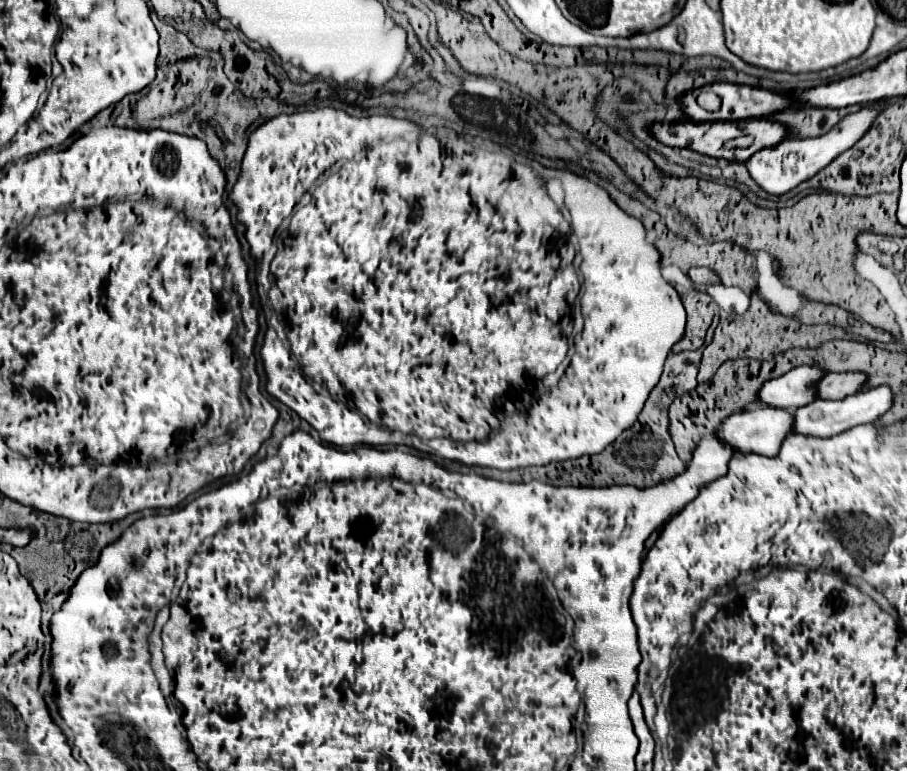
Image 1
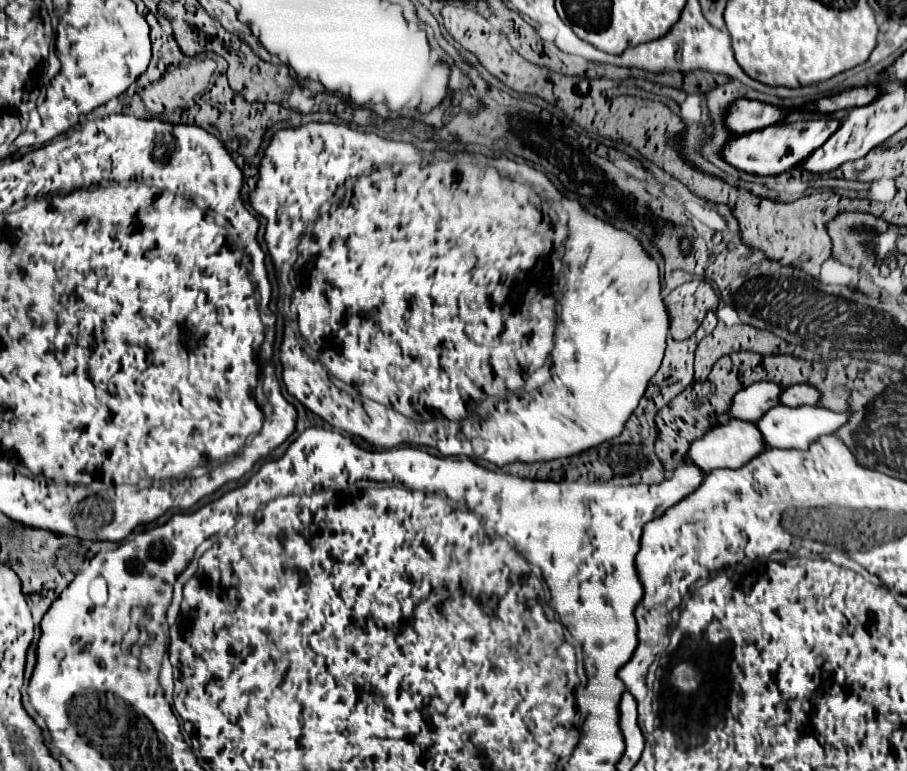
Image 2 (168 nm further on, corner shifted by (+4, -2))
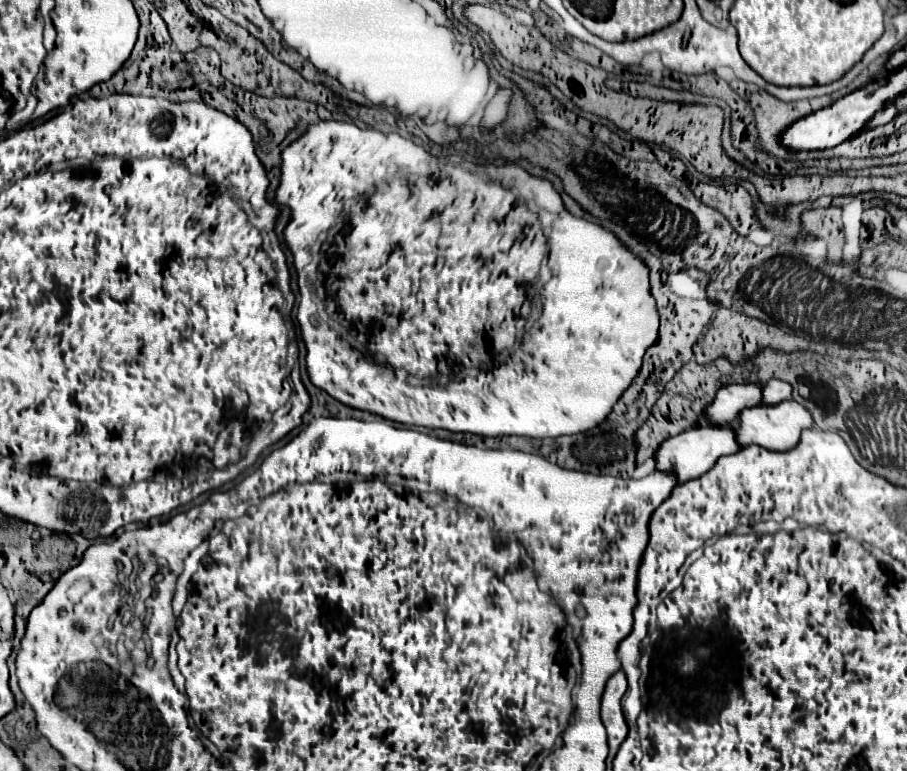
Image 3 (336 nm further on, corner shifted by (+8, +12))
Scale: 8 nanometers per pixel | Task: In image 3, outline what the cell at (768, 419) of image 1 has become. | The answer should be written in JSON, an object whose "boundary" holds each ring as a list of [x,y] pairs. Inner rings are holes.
{"boundary":[[[713,425],[693,427],[675,437],[669,437],[667,441],[663,441],[663,445],[659,445],[659,449],[655,451],[655,469],[675,473],[677,485],[683,485],[707,473],[719,457],[731,455],[735,451],[739,451],[739,443],[735,441],[735,433],[731,427],[713,427]]]}

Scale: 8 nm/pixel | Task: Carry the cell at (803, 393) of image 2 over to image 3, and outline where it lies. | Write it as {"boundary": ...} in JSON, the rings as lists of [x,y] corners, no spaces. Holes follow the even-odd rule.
{"boundary":[[[771,379],[763,385],[763,405],[779,405],[779,401],[791,399],[791,385],[779,379]]]}

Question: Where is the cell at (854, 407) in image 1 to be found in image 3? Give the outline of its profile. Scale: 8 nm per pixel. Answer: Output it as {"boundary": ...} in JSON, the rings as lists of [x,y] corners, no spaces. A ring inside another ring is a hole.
{"boundary":[[[783,401],[775,407],[757,405],[757,407],[751,407],[751,409],[743,409],[743,413],[739,413],[739,421],[735,423],[733,429],[735,429],[735,435],[737,435],[737,443],[741,447],[759,445],[763,449],[783,453],[783,451],[793,449],[799,443],[801,431],[809,429],[809,427],[813,427],[813,417],[809,415],[809,411],[795,401]]]}

